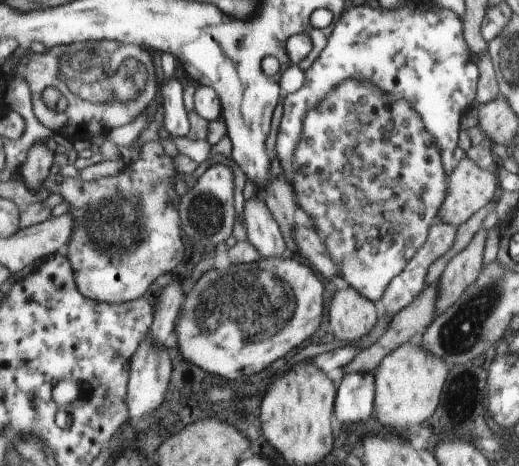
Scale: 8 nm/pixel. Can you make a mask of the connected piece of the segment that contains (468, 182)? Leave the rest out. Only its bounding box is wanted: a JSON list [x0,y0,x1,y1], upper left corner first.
[438,156,498,227]

